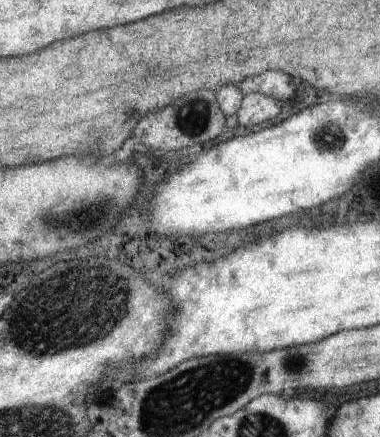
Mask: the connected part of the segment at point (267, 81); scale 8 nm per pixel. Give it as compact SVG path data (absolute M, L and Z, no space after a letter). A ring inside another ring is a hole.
M264 72L260 76L252 76L252 78L246 78L242 84L240 84L242 92L248 94L248 92L262 92L262 94L268 94L268 96L274 96L276 100L288 100L294 96L296 88L292 84L292 78L284 72Z

